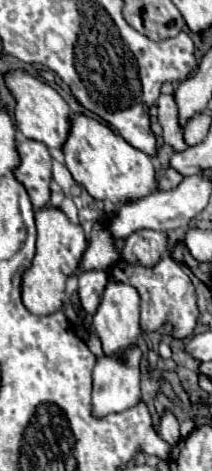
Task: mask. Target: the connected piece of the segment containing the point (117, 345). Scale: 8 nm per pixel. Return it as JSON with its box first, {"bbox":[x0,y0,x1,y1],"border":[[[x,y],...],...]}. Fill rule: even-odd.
{"bbox":[92,275,140,355],"border":[[[108,275],[108,283],[100,297],[100,305],[98,305],[98,311],[94,313],[92,325],[94,325],[96,335],[102,341],[106,355],[116,355],[120,349],[134,345],[140,335],[140,295],[138,291],[132,285],[116,281],[112,275]]]}

